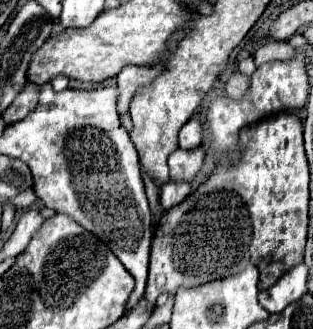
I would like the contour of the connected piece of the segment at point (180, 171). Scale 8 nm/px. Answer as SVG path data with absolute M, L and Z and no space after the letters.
M200 145L196 149L176 149L170 159L170 179L174 181L192 181L200 171L206 157L206 149Z

